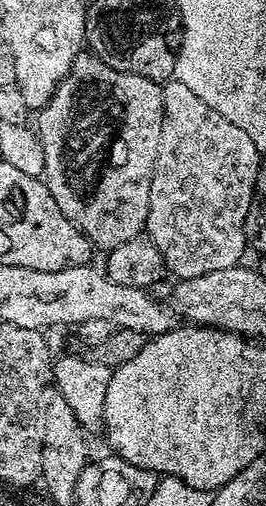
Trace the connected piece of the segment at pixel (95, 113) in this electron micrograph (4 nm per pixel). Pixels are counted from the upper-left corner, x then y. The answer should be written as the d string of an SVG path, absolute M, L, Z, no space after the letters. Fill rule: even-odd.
M83 51L72 63L66 78L56 87L54 97L45 107L37 110L36 121L37 117L36 132L44 147L44 167L46 168L44 180L52 199L56 199L56 207L60 207L60 211L64 211L67 219L90 240L91 246L98 248L99 245L102 251L120 247L120 243L128 243L128 239L139 236L145 230L148 219L152 175L160 151L160 131L164 119L162 85L152 79L144 79L144 75L128 75L128 71L116 71L116 67L108 67L108 63L104 63L95 53Z

